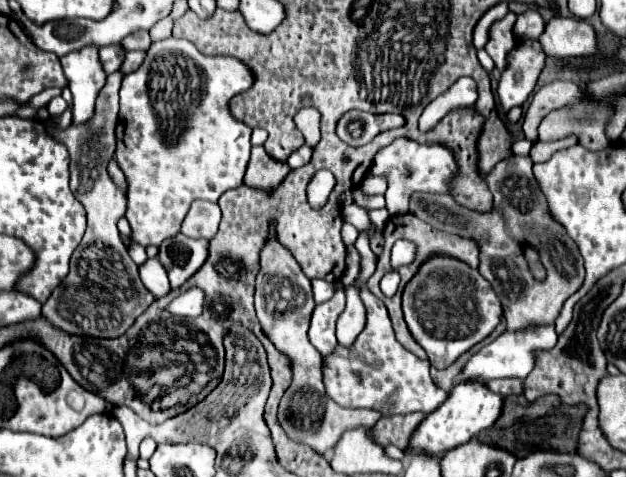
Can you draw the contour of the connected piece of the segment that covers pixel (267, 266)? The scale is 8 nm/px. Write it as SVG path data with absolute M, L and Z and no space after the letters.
M275 221L269 223L269 237L261 249L259 273L255 279L255 311L261 323L263 333L275 345L277 351L287 355L293 371L291 385L287 387L277 417L279 425L287 433L289 439L297 439L311 447L317 453L325 453L333 447L335 439L347 429L355 425L373 427L381 415L371 409L345 409L339 407L333 399L327 397L323 381L321 381L321 353L311 347L307 339L307 323L313 313L313 293L311 283L301 271L301 265L289 255L289 251L277 241Z

